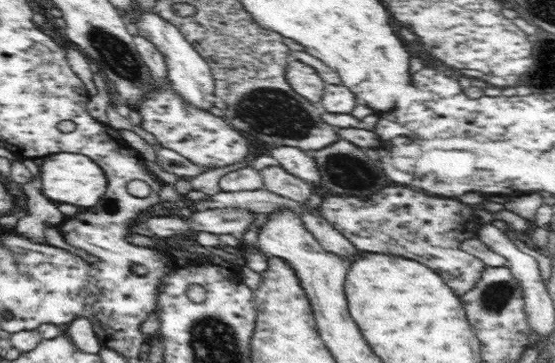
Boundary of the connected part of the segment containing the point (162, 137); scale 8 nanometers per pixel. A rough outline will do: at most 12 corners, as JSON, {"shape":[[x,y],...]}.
{"shape":[[134,36],[153,88],[141,128],[207,170],[243,162],[249,146],[223,117],[170,88],[161,52]]}

